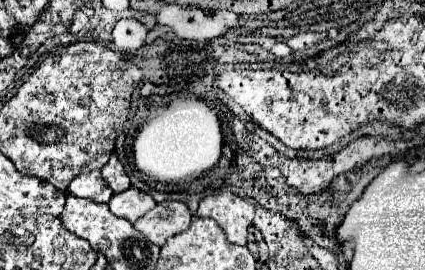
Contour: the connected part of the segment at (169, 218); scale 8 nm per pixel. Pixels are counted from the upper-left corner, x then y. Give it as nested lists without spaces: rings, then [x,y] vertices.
[[[162,201],[140,217],[134,227],[154,245],[162,247],[168,237],[182,233],[190,225],[190,209],[180,201]]]

